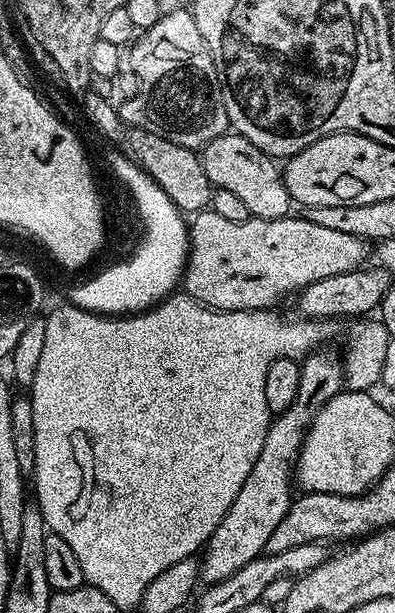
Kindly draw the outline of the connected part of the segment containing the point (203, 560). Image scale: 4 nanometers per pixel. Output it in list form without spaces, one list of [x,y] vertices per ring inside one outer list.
[[[316,350],[306,355],[301,362],[299,391],[294,403],[270,421],[255,467],[251,468],[250,475],[243,482],[239,496],[235,496],[235,504],[227,508],[227,516],[219,520],[219,528],[215,528],[215,532],[205,543],[199,558],[199,578],[202,583],[227,580],[227,576],[235,576],[239,568],[251,564],[251,560],[262,557],[271,532],[275,532],[279,520],[287,516],[289,505],[295,497],[294,491],[291,492],[295,461],[301,450],[305,431],[309,429],[319,408],[329,402],[331,396],[340,393],[345,384],[342,363],[323,351]]]

